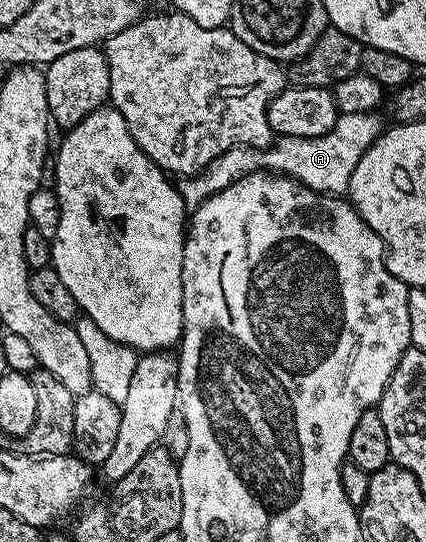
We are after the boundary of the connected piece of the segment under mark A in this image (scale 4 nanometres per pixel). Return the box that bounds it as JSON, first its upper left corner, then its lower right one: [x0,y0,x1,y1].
[180,113,384,208]

